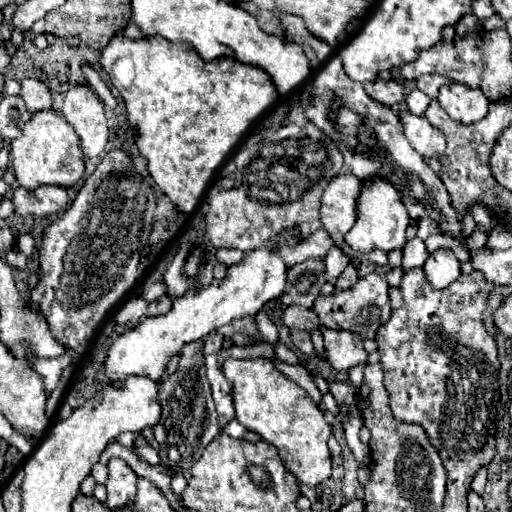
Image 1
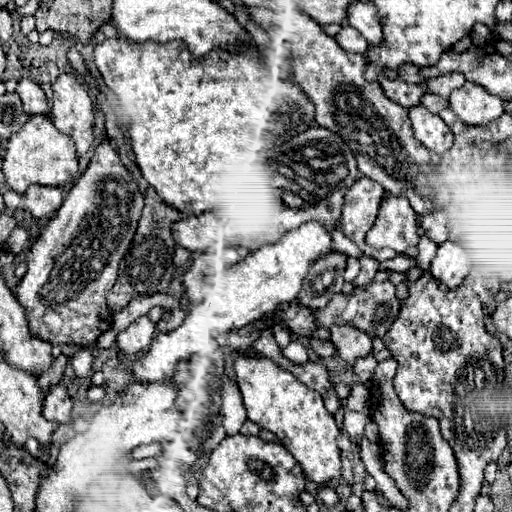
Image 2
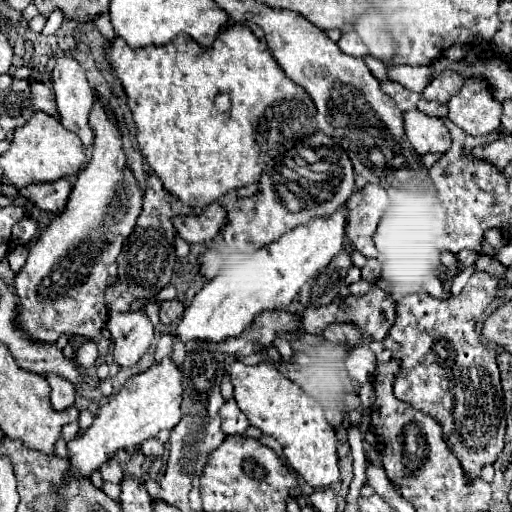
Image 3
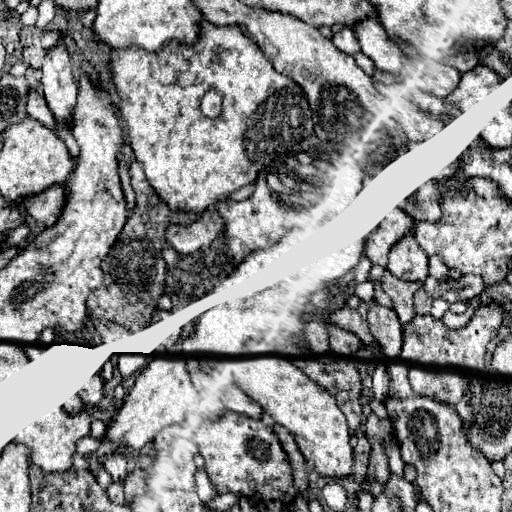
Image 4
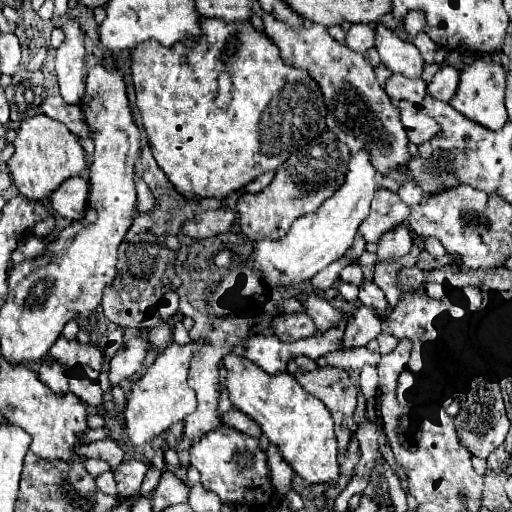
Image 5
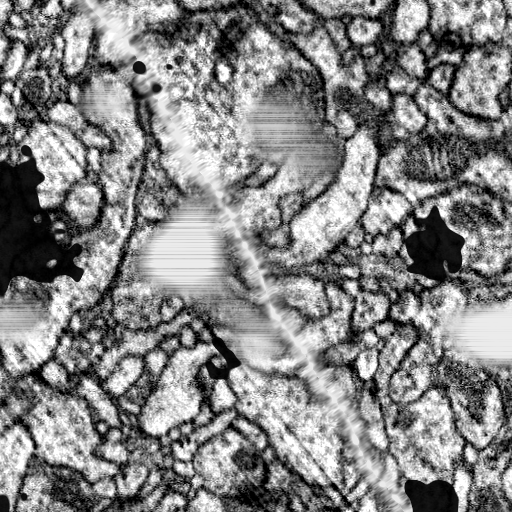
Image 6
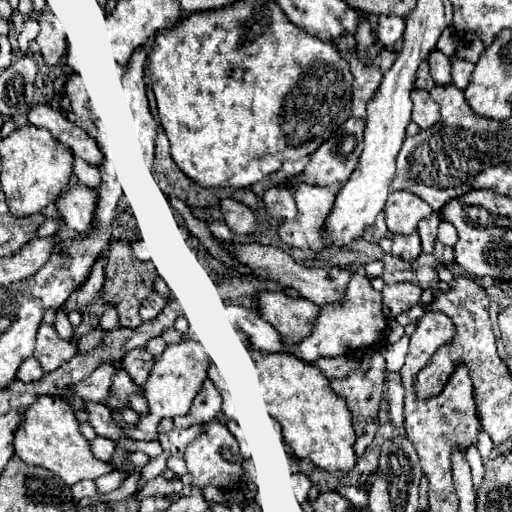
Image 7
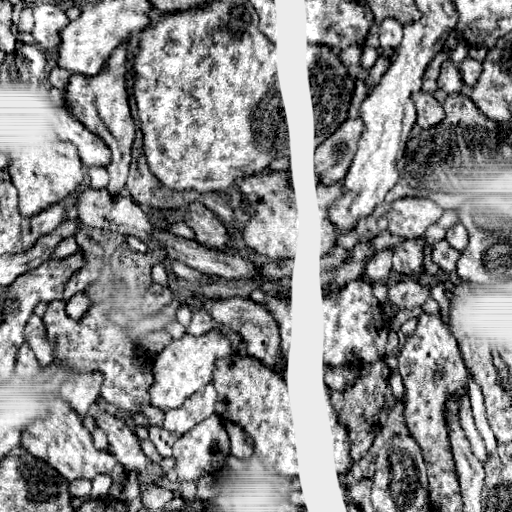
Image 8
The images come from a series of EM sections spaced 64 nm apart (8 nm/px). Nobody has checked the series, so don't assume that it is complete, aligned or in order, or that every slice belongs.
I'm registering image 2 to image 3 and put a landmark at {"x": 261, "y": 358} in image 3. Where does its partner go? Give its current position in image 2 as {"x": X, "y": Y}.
{"x": 263, "y": 352}

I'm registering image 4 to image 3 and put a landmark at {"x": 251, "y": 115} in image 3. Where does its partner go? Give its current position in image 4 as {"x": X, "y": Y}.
{"x": 239, "y": 118}

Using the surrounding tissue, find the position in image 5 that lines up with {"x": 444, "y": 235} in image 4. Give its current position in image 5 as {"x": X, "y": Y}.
{"x": 430, "y": 215}

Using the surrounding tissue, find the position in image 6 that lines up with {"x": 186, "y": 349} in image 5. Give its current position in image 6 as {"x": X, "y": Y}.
{"x": 189, "y": 354}

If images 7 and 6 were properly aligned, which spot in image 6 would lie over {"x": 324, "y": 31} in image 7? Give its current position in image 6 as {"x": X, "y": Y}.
{"x": 299, "y": 35}

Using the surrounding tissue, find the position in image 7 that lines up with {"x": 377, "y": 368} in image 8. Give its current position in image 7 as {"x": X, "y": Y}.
{"x": 379, "y": 362}

